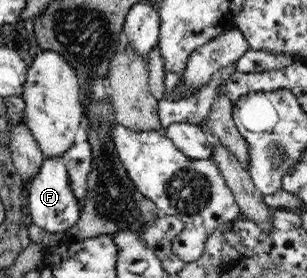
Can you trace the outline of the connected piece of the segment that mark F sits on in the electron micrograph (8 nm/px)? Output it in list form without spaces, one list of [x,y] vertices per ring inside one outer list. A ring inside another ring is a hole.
[[[44,158],[42,170],[35,174],[31,182],[26,183],[29,212],[32,223],[53,234],[63,233],[78,222],[81,209],[79,199],[71,189],[69,173],[62,158]]]

